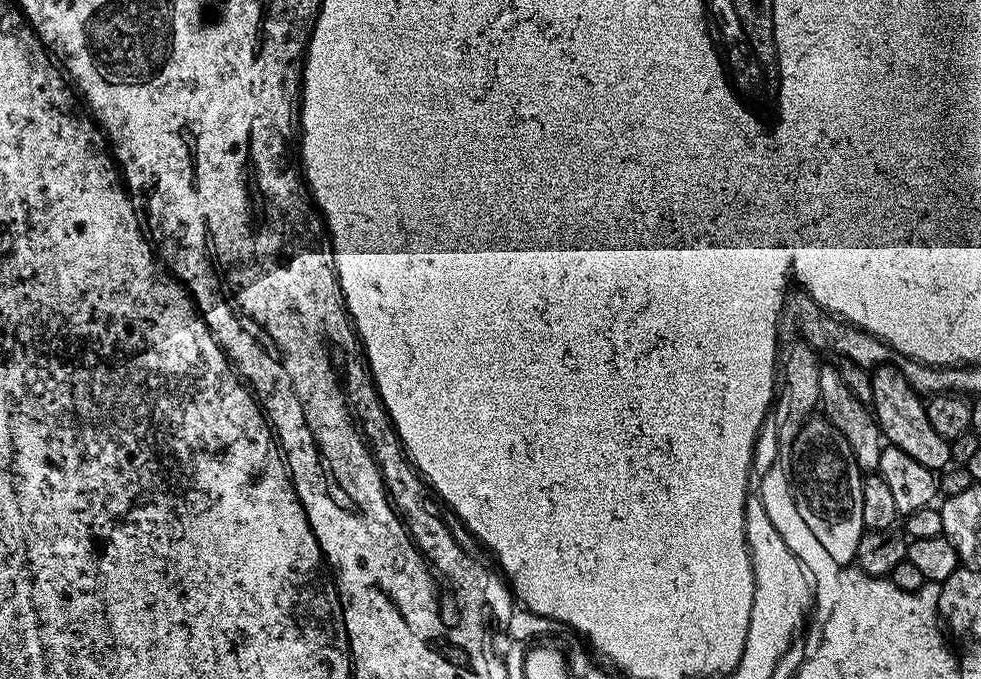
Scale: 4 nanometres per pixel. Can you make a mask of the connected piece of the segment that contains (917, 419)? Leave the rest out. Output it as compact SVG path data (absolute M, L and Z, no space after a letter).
M880 366L871 373L873 400L871 411L880 425L880 435L891 447L902 450L914 458L914 462L922 462L922 466L933 470L949 467L952 464L952 445L942 438L930 426L930 418L921 393L911 388L910 382L900 372L899 367L884 368Z

